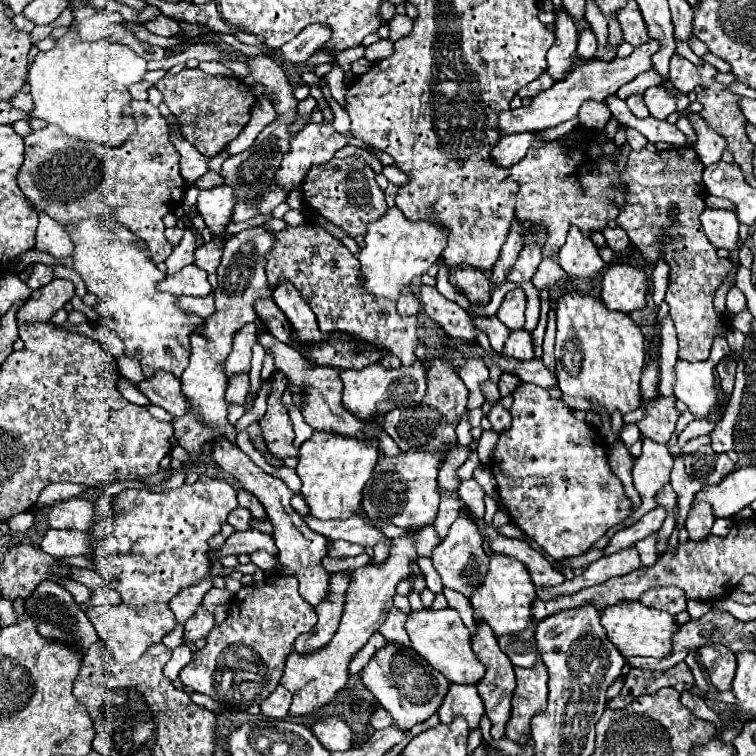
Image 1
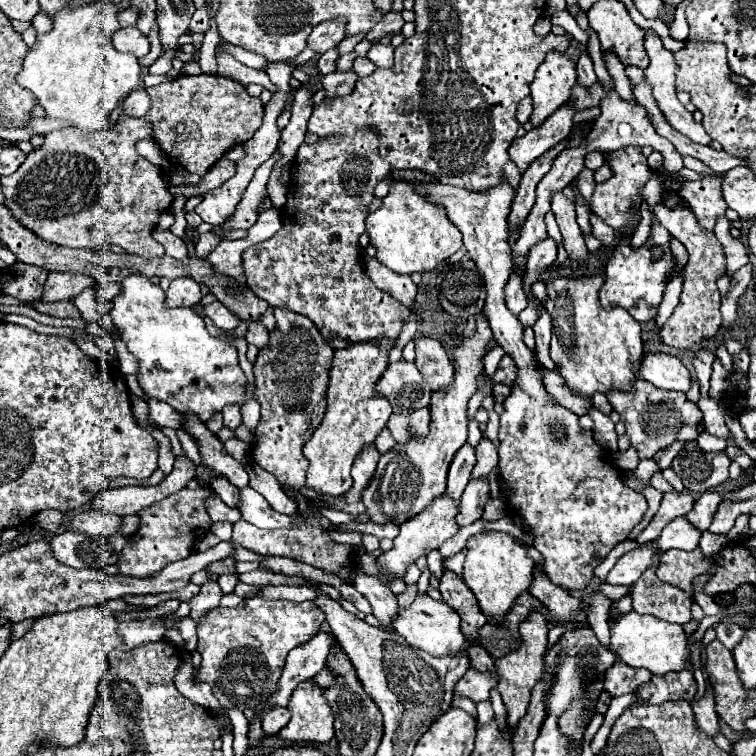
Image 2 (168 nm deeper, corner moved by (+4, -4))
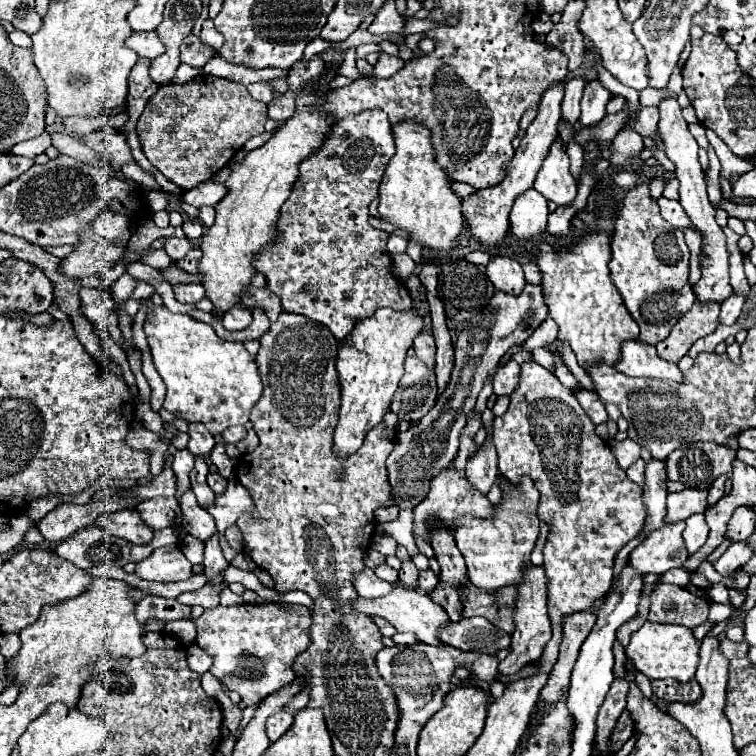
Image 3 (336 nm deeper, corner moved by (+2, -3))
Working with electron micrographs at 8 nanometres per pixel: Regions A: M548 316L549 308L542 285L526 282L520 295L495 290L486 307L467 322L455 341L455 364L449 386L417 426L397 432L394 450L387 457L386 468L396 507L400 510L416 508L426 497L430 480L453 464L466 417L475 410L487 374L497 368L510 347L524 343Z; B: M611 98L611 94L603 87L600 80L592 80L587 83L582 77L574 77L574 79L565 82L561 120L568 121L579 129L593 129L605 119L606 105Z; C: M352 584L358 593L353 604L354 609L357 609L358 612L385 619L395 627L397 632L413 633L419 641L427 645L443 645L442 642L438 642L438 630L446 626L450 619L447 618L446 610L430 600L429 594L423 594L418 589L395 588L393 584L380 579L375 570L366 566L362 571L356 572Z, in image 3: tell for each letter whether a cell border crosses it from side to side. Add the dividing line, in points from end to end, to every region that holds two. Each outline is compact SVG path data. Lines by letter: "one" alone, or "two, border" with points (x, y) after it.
A: one
B: two, border (587, 83), (582, 92), (580, 112), (576, 124)
C: two, border (395, 588), (392, 588), (382, 596), (358, 596)

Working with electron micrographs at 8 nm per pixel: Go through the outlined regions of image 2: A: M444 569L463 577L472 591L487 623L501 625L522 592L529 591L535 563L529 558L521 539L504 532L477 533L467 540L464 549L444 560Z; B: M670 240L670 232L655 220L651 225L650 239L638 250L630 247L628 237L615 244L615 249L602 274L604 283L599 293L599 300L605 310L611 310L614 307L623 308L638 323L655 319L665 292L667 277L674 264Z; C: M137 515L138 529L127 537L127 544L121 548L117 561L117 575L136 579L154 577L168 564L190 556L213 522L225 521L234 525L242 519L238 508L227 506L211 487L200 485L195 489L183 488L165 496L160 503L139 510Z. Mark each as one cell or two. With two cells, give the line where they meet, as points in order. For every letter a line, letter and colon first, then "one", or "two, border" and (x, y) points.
A: two, border (466, 547), (463, 560), (463, 576)
B: one
C: two, border (216, 497), (210, 498), (206, 502), (207, 513), (213, 521)

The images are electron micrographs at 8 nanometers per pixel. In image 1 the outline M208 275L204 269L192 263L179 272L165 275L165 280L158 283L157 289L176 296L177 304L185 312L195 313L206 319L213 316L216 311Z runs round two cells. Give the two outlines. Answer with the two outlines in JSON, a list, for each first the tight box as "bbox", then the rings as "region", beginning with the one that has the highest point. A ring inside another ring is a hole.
[{"bbox":[157,263,213,297],"region":[[[192,263],[179,270],[179,272],[165,275],[165,280],[158,283],[157,289],[164,293],[173,294],[176,297],[208,296],[208,294],[213,293],[207,279],[208,275],[204,269],[200,269],[196,264]]]},{"bbox":[177,293,216,319],"region":[[[213,293],[202,297],[179,296],[177,297],[177,304],[185,312],[195,313],[197,316],[205,319],[213,316],[216,311]]]}]

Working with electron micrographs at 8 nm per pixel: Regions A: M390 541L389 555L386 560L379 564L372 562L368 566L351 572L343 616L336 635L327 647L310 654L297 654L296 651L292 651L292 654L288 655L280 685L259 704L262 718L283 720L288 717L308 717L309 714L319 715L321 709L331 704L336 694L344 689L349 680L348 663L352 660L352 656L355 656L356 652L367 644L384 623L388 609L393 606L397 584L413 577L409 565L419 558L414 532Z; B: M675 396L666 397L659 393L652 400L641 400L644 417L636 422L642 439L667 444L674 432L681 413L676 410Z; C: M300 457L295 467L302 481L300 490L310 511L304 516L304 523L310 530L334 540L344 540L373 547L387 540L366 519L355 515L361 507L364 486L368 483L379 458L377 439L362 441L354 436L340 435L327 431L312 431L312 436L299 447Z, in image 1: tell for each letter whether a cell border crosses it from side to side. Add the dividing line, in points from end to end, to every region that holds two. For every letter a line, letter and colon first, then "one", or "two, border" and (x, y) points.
A: two, border (280, 685), (291, 694), (291, 702), (288, 708), (289, 716)
B: one
C: two, border (309, 515), (320, 519), (346, 519), (352, 514), (354, 515)

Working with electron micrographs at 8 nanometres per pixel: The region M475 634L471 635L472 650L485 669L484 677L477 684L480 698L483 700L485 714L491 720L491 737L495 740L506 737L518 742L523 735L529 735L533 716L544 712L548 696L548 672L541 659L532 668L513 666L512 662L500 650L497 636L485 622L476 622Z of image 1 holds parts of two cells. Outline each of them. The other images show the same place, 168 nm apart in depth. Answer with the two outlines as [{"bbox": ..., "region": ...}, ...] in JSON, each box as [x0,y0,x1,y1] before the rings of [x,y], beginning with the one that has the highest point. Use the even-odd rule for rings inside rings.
[{"bbox":[471,621,515,740],"region":[[[477,621],[476,628],[478,628],[476,633],[471,635],[472,650],[485,669],[484,677],[477,684],[477,690],[483,700],[485,714],[492,722],[491,737],[499,740],[505,737],[506,723],[510,719],[511,702],[515,689],[515,666],[513,666],[508,656],[500,650],[497,636],[489,628],[488,624]]]},{"bbox":[505,659,548,742],"region":[[[541,659],[532,666],[532,668],[515,667],[515,689],[511,702],[510,719],[506,723],[505,737],[512,742],[518,742],[523,735],[529,735],[531,729],[531,720],[533,716],[544,712],[547,705],[548,696],[548,672],[546,665]]]}]

